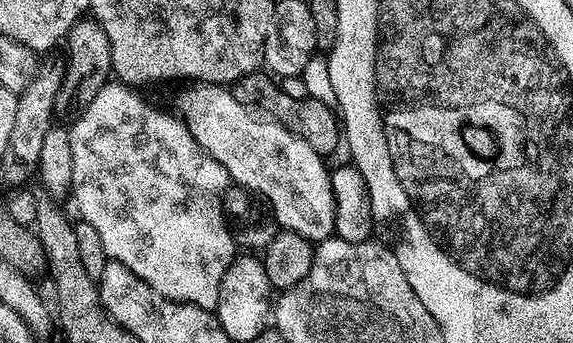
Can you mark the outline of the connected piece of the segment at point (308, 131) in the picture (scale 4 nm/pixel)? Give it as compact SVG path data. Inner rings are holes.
M257 70L251 72L249 76L243 76L235 85L234 93L238 102L247 106L257 104L262 110L261 113L270 114L272 120L280 123L286 130L292 131L298 138L304 139L316 152L327 154L327 152L334 151L339 144L341 147L342 124L337 113L331 107L328 109L322 101L315 100L315 98L306 100L289 98L267 71Z

